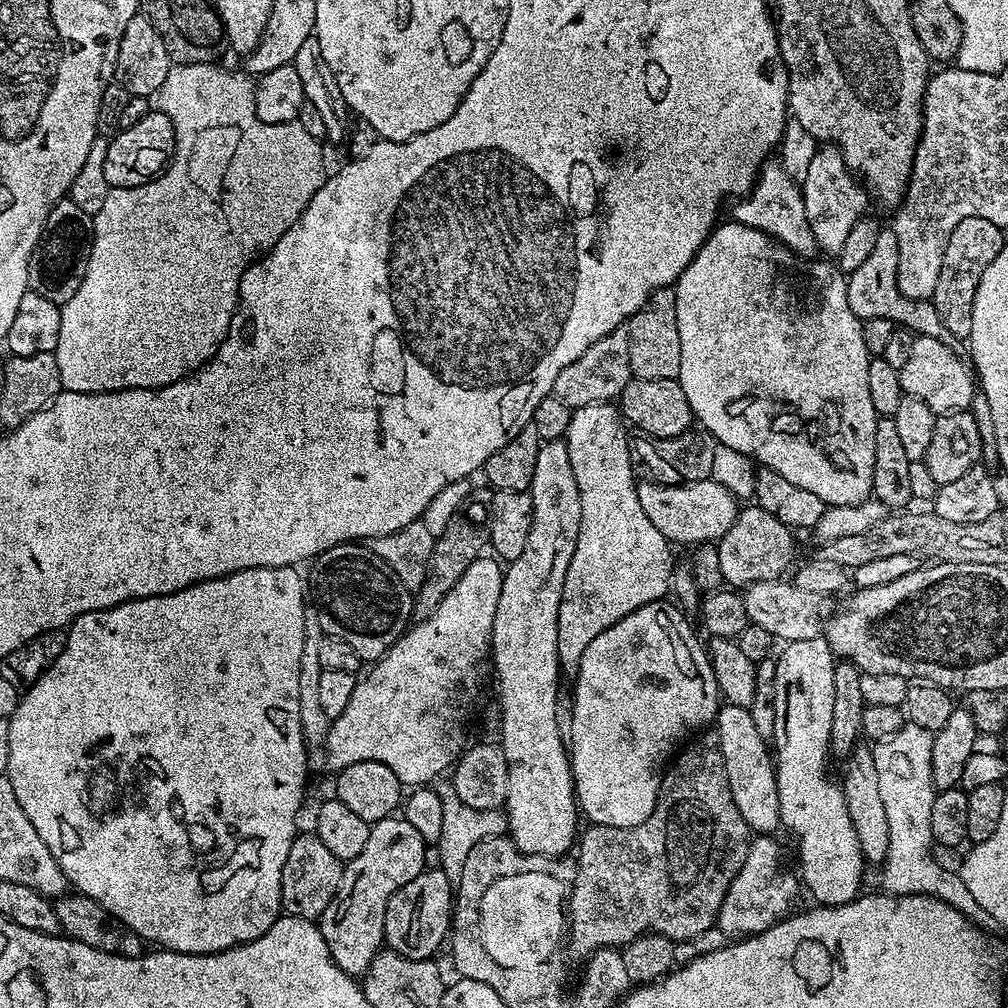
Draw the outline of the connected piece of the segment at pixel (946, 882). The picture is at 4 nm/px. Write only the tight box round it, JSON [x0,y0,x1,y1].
[870,722,982,922]

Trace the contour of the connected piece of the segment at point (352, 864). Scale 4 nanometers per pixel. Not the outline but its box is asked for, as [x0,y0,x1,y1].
[318,814,425,977]

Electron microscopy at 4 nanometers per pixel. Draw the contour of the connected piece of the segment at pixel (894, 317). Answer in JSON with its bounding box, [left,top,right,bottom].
[847,230,949,341]

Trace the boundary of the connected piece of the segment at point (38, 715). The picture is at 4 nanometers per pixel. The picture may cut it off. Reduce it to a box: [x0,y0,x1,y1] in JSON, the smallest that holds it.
[6,567,309,954]

